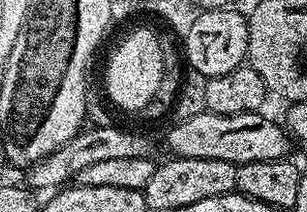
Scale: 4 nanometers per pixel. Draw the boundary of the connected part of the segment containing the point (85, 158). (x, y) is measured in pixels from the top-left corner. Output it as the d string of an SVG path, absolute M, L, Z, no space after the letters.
M88 125L70 141L66 141L66 145L62 145L42 161L27 168L26 183L37 192L52 193L69 184L82 169L95 165L98 161L125 159L125 157L149 157L152 154L152 143L144 135L123 131L120 127L91 127Z

